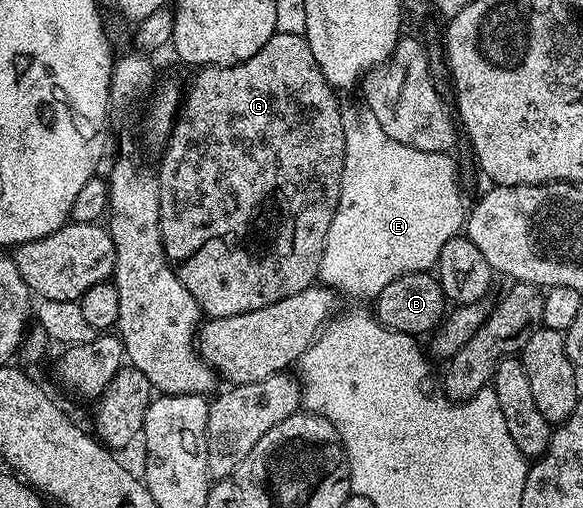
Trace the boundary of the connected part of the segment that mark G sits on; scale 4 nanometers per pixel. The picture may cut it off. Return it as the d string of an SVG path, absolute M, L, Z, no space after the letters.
M275 31L272 39L268 39L268 43L264 43L264 47L260 47L260 51L256 51L256 55L252 55L252 59L248 59L244 63L236 63L235 65L207 65L199 68L195 73L198 74L195 75L190 89L188 85L188 88L185 90L184 100L174 122L174 130L171 131L170 137L161 150L161 153L163 152L162 162L156 165L156 176L158 178L158 186L160 187L160 235L162 236L162 246L166 252L166 260L173 265L174 273L180 279L180 283L184 283L184 287L188 287L188 295L192 295L192 299L196 299L196 303L202 308L203 314L207 318L244 315L244 311L260 311L260 307L268 307L268 303L276 303L288 295L296 295L296 291L304 291L309 285L315 284L318 281L320 259L324 255L324 243L328 239L328 227L332 227L332 219L336 215L338 196L340 195L342 176L344 175L346 121L344 116L342 117L341 107L338 106L339 94L330 86L328 79L324 79L324 75L320 71L320 63L316 63L316 55L312 55L312 47L308 47L305 36L300 34L284 34Z

